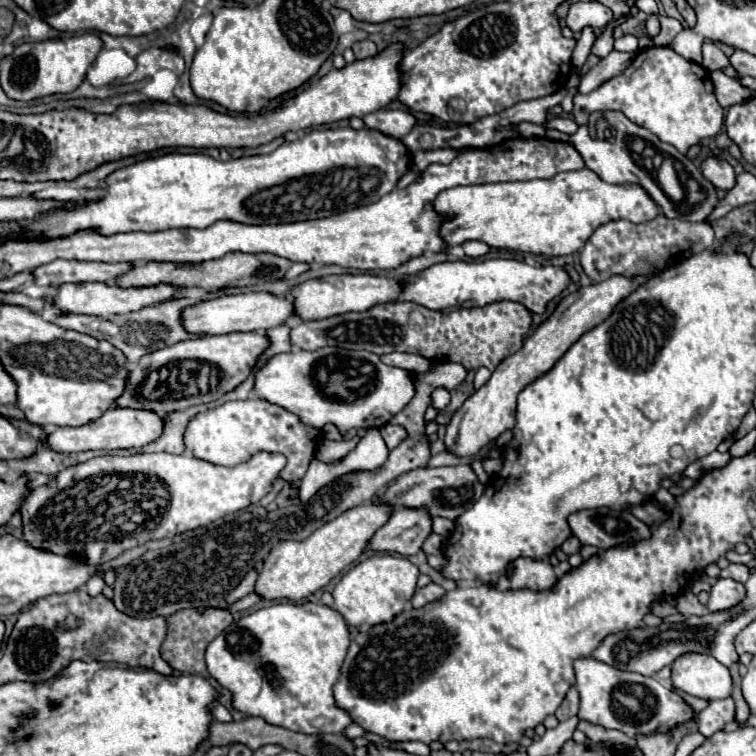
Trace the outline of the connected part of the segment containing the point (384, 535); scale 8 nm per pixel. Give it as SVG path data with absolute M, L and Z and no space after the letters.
M399 507L391 519L373 535L373 551L395 551L405 557L415 555L431 533L431 515L425 507Z

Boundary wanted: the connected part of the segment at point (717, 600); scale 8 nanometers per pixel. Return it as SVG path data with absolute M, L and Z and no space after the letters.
M717 579L709 591L709 611L723 611L737 605L745 597L745 587L733 579Z

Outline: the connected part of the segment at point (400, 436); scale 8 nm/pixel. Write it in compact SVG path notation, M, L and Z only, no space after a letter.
M385 425L379 431L381 431L381 437L385 439L385 443L387 443L389 449L397 447L407 437L405 435L405 427L401 427L401 425Z

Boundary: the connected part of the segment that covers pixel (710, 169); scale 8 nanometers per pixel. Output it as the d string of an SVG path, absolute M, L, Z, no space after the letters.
M715 157L703 159L701 173L705 179L709 179L715 187L723 191L729 191L735 185L735 171L725 159L715 159Z

